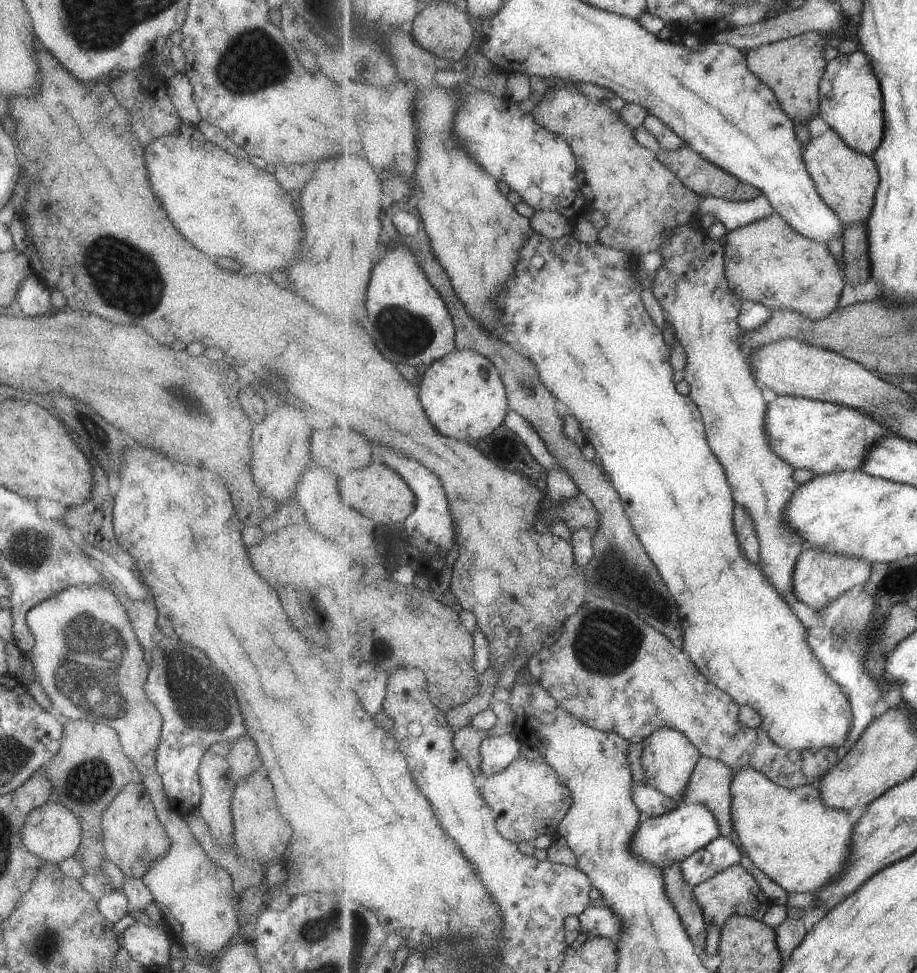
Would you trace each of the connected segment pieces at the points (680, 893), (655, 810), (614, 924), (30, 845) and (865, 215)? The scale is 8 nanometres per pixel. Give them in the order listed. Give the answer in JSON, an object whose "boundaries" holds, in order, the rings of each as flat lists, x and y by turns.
{"boundaries":[[[681,863,665,868,665,888,668,888,669,898,680,912,681,920,688,929,692,943,701,950,705,950,705,942,697,942,708,930,705,922,704,908,694,896,694,886,685,880,685,873,681,870]],[[649,784,633,786,633,800,636,801,637,808,640,808,640,811,646,817,669,814,684,805,684,802,679,802,675,806,669,796,665,796,663,792]],[[607,904,602,907,587,907,579,914,580,931,593,936,601,936,618,943,621,940,623,922,621,918,609,908]],[[47,802,33,808,25,817,21,829,23,846,44,862,58,864,66,858,72,857,81,844,81,826,78,818,57,802]],[[829,129,804,147,804,158,821,198,839,214,843,224,867,223,880,187,880,169,872,155,851,148,835,130]]]}

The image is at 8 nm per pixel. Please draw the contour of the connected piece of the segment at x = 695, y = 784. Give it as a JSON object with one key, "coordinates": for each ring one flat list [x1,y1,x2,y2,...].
{"coordinates":[[702,757,683,798,687,804,705,804,707,808,712,808,717,820,720,820,720,836,727,838,736,831,732,821,733,776,735,771,728,764,715,758]]}

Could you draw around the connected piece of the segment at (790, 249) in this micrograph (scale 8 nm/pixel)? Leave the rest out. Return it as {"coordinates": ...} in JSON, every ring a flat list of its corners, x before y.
{"coordinates":[[777,212,769,218,758,220,747,226,729,231,726,234,726,279,743,301,761,302,765,306,776,310,789,309,800,312,803,316,819,320,829,316,839,308,841,292,846,283,846,276,839,268,837,258,831,256,829,245,803,236,792,228]]}

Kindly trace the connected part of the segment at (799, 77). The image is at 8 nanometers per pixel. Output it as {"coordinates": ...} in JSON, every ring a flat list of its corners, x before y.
{"coordinates":[[817,31,798,34,786,39,759,46,747,53,748,65,773,92,776,92,785,112,795,124,808,124,819,114,819,93,828,62,824,58,828,37]]}

